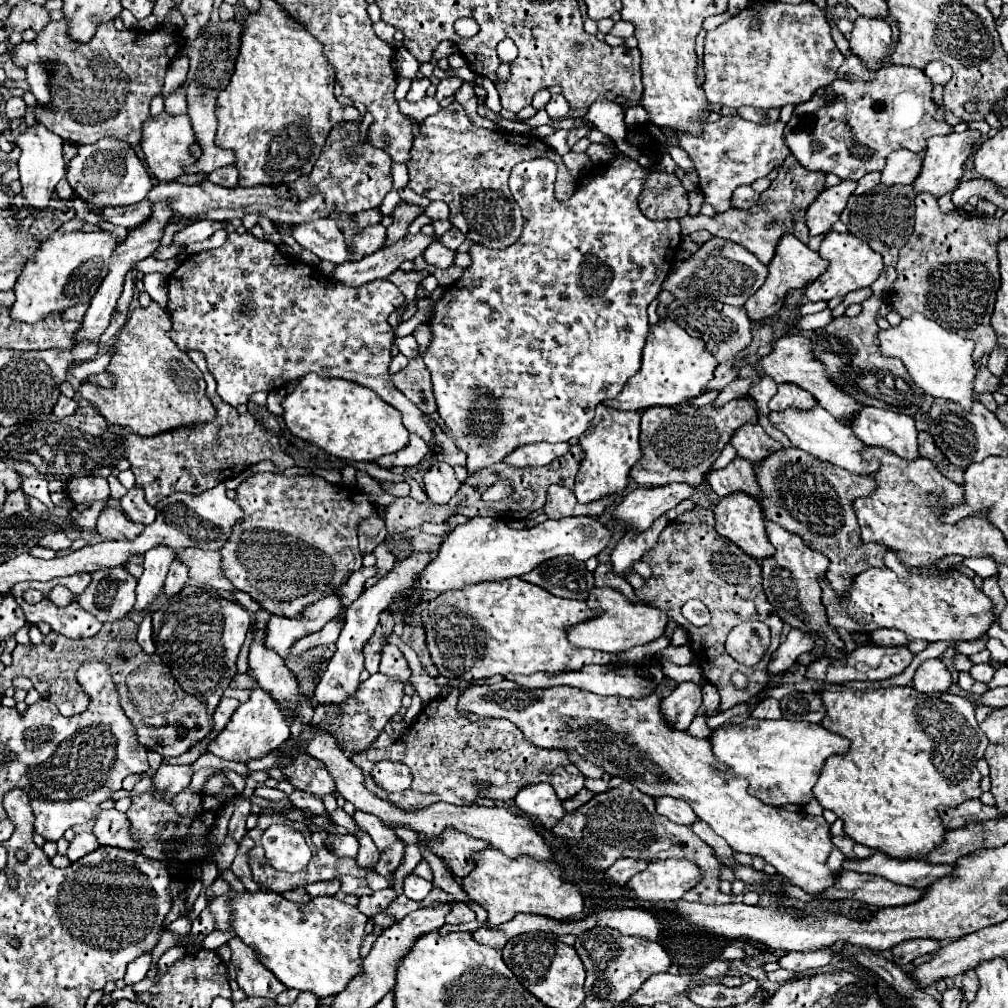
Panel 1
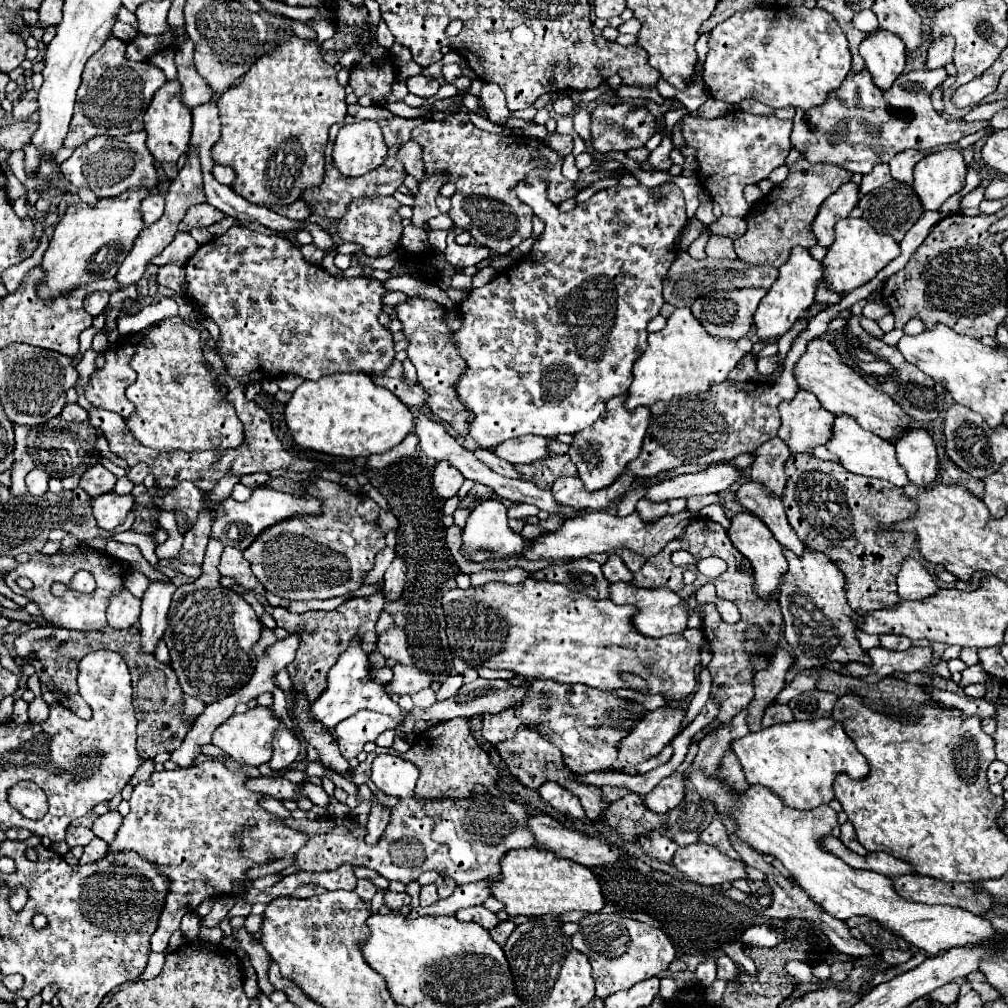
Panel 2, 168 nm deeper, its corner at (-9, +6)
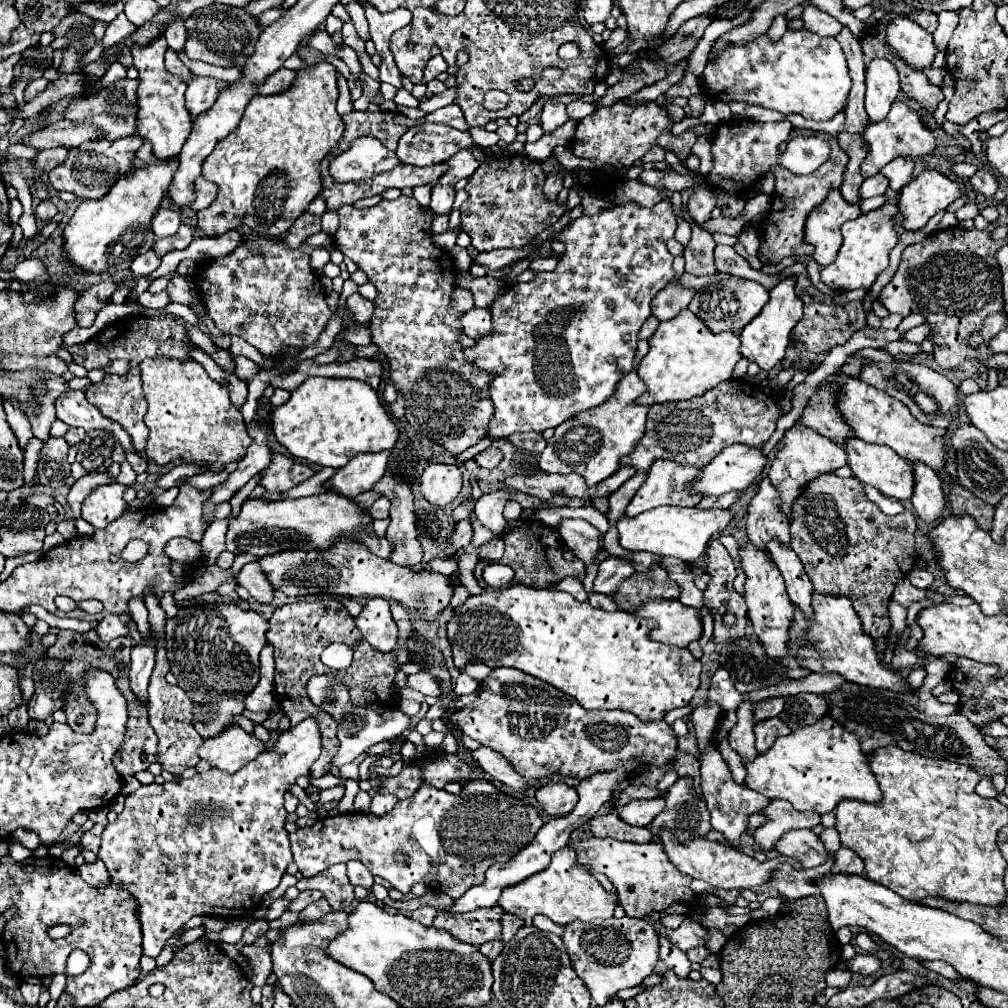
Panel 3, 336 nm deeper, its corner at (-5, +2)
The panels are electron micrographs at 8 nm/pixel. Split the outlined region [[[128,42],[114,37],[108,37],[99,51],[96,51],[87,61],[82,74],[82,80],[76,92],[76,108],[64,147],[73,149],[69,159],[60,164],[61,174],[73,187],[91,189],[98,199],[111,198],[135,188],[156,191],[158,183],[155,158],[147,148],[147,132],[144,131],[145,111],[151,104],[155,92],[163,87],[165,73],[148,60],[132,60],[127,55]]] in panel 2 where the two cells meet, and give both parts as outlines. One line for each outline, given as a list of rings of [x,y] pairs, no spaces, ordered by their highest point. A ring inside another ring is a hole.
[[[112,34],[101,49],[87,61],[80,87],[76,92],[76,108],[64,140],[64,147],[74,150],[92,137],[120,137],[144,131],[145,111],[155,92],[168,80],[163,69],[148,60],[132,60],[127,55],[127,47],[127,41]]]
[[[139,131],[109,137],[92,137],[83,145],[74,149],[69,159],[60,164],[61,174],[73,187],[91,189],[98,199],[111,198],[135,188],[156,191],[158,183],[155,158],[146,145],[147,132]]]

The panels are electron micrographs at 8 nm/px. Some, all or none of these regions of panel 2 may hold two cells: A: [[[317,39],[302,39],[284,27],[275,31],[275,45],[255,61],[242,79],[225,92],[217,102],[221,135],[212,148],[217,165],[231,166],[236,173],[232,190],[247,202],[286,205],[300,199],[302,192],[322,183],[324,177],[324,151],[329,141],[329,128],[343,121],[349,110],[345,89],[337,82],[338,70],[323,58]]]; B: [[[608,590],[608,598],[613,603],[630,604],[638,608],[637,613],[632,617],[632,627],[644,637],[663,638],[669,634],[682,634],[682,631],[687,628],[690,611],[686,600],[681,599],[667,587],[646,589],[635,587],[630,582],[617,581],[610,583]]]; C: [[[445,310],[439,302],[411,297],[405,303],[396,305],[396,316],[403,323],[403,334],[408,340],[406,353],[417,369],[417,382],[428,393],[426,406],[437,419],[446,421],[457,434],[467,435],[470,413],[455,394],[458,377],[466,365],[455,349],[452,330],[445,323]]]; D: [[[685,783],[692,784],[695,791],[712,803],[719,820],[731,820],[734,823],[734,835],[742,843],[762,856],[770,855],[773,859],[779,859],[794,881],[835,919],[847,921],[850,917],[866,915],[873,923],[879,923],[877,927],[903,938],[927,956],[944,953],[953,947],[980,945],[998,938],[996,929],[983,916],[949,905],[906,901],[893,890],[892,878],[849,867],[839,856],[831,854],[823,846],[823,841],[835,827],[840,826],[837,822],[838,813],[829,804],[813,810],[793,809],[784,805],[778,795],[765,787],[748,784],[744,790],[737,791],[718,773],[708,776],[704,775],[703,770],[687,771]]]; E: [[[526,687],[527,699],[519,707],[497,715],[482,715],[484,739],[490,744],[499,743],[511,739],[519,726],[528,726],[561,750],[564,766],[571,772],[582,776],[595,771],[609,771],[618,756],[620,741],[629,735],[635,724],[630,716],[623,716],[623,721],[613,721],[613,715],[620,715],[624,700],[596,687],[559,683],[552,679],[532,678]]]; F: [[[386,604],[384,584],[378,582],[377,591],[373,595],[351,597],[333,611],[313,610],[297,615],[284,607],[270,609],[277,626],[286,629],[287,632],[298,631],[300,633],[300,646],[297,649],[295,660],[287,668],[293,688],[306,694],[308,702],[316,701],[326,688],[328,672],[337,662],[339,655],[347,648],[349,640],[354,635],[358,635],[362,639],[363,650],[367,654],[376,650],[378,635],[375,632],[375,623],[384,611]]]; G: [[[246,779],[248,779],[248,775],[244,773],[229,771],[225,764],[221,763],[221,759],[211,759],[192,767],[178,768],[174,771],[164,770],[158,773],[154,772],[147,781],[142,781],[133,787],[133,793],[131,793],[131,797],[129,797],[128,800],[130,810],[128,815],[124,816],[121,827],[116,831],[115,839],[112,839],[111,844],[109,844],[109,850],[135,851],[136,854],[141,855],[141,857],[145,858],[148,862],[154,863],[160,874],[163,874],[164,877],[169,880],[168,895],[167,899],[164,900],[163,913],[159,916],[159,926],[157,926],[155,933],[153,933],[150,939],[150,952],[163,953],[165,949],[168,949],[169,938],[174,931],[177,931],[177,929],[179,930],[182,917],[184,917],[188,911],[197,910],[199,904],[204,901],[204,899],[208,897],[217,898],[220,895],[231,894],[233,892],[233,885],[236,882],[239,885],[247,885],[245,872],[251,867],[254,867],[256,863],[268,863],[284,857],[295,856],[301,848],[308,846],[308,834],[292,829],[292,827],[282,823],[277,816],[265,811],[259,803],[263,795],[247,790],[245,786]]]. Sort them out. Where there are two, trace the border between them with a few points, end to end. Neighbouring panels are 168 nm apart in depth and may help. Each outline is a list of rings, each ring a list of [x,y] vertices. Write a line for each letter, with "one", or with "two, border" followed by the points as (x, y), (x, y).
A: one
B: one
C: one
D: one
E: one
F: one
G: one

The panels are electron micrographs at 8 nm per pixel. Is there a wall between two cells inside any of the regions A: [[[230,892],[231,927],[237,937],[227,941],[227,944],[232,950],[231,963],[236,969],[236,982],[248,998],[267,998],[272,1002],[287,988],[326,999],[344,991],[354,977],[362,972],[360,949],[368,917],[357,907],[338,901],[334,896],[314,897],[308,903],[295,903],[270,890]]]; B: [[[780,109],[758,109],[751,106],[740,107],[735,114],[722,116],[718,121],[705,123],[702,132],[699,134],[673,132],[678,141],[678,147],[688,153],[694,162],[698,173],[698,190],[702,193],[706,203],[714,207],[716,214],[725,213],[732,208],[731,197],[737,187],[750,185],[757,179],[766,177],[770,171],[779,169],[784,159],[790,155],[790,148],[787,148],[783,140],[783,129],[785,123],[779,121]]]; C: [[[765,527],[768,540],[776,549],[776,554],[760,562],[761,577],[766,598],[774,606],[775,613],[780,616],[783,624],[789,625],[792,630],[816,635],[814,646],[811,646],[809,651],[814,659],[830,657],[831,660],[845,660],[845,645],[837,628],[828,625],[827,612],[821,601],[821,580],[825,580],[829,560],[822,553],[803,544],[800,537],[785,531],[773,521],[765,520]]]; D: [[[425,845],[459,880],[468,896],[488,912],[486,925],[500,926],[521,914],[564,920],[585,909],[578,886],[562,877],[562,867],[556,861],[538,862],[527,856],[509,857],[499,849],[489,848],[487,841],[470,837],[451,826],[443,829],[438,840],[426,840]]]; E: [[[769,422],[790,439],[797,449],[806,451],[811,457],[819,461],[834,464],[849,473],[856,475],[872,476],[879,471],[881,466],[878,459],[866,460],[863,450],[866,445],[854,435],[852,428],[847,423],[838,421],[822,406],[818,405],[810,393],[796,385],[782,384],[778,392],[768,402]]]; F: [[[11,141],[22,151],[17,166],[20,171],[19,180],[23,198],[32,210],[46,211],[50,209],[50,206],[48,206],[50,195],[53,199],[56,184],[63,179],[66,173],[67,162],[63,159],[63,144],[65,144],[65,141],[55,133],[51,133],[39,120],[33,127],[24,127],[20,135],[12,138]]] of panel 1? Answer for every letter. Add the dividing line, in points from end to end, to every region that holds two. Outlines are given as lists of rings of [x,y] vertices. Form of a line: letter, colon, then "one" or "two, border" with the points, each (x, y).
A: two, border (237, 937), (247, 944), (255, 952), (257, 958), (287, 987)
B: two, border (735, 114), (737, 113), (752, 122), (778, 121)
C: one
D: two, border (488, 848), (473, 855), (473, 869), (468, 876), (459, 880)
E: two, border (817, 404), (807, 411), (789, 407), (783, 411), (770, 412)
F: one

